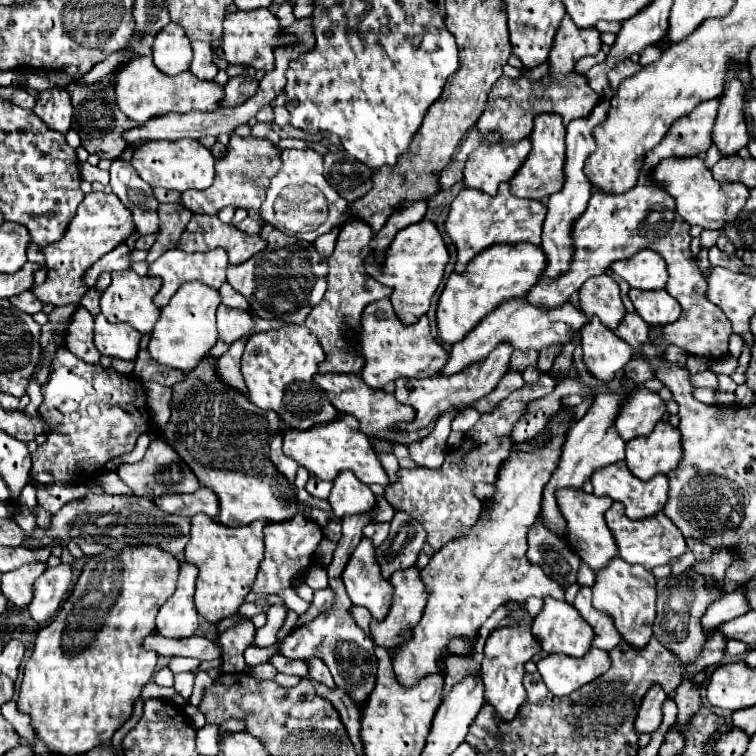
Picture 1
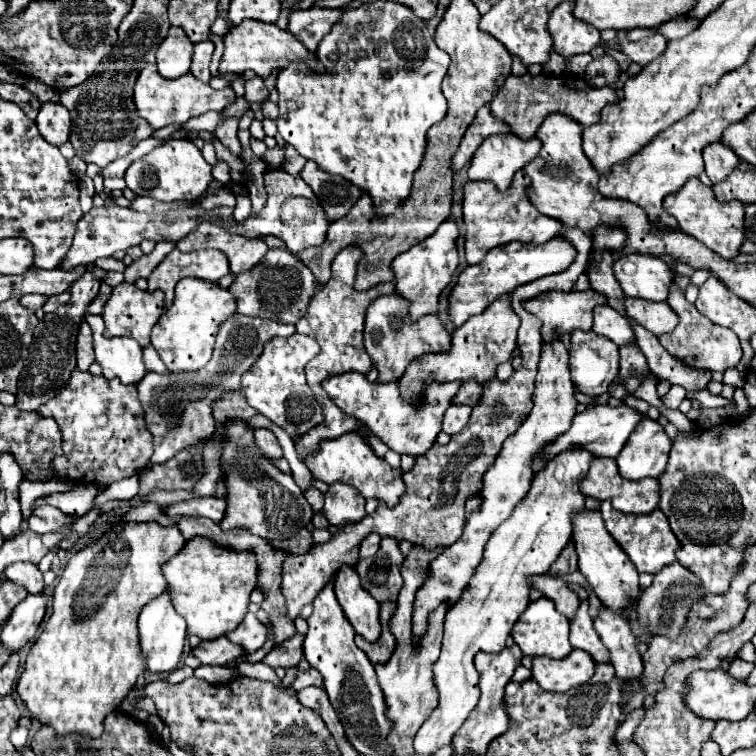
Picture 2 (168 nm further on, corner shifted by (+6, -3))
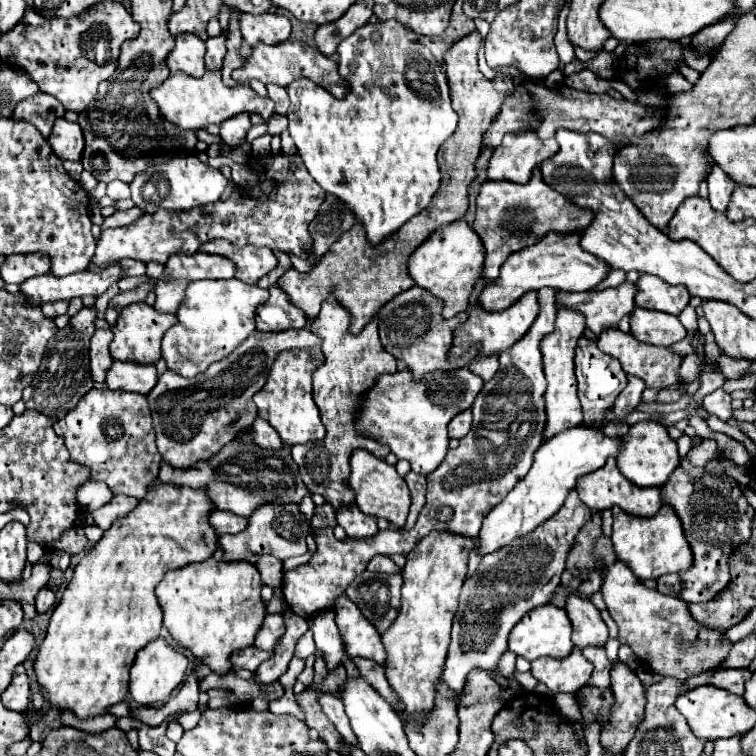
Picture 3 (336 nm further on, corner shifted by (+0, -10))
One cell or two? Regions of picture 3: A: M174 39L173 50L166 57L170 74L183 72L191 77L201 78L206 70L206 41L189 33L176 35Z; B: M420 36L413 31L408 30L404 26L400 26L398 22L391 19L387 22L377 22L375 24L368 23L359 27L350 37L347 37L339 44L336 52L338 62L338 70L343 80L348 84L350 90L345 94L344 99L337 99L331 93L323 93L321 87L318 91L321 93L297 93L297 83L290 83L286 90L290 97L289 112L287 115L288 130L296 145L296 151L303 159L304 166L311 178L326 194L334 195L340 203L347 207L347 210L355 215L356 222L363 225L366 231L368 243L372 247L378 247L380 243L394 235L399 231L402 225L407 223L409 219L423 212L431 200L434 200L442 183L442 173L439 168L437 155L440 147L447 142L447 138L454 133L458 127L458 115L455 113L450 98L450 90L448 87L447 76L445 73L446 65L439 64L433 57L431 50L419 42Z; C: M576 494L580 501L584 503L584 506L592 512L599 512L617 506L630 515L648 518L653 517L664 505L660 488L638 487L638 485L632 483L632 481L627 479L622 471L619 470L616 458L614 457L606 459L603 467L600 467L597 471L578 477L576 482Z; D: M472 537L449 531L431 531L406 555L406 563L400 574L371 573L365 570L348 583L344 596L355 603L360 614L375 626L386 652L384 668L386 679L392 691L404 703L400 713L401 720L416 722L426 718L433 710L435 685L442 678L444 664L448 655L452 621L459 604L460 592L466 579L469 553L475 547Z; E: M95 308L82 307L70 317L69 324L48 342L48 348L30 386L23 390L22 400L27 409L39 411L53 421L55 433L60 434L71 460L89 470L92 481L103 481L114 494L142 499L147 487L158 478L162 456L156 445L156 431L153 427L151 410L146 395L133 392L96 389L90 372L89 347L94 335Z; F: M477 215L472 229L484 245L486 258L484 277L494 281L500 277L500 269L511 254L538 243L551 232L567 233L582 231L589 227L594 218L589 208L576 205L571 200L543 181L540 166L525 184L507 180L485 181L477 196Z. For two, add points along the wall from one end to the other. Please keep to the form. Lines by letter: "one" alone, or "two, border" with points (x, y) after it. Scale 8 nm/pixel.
A: one
B: one
C: one
D: two, border (400, 573), (402, 584), (398, 613), (382, 635)
E: two, border (93, 388), (63, 416), (53, 421)
F: one

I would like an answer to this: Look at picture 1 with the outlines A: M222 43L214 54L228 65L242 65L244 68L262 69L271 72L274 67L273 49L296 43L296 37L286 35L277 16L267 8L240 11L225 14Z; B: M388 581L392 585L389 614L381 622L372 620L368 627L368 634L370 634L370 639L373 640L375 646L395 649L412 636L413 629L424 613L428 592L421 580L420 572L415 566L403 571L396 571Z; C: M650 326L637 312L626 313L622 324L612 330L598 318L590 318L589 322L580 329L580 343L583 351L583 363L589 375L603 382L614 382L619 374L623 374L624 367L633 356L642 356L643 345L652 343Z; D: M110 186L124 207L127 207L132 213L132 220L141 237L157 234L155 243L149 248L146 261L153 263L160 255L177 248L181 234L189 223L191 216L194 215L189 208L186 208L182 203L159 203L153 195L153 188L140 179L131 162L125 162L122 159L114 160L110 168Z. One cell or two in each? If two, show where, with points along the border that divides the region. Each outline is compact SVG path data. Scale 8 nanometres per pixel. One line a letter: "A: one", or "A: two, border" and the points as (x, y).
A: one
B: one
C: two, border (614, 330), (614, 333), (626, 343), (634, 355)
D: two, border (160, 204), (157, 207), (157, 234)

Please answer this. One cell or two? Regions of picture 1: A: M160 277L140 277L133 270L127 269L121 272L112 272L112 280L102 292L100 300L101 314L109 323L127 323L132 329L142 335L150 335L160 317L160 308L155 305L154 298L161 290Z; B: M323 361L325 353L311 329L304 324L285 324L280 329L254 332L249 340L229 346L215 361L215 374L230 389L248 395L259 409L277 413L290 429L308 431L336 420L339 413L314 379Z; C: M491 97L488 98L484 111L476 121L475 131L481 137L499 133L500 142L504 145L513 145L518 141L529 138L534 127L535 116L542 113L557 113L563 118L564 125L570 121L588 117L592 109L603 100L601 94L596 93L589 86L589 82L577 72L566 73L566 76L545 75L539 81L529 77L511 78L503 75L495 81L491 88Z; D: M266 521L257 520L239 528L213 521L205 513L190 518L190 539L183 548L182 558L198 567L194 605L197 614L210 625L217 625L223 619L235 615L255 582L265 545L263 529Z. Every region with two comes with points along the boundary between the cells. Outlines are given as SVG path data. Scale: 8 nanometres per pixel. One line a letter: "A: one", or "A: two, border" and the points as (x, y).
A: one
B: two, border (245, 341), (239, 362), (239, 371), (242, 374), (247, 394)
C: one
D: one

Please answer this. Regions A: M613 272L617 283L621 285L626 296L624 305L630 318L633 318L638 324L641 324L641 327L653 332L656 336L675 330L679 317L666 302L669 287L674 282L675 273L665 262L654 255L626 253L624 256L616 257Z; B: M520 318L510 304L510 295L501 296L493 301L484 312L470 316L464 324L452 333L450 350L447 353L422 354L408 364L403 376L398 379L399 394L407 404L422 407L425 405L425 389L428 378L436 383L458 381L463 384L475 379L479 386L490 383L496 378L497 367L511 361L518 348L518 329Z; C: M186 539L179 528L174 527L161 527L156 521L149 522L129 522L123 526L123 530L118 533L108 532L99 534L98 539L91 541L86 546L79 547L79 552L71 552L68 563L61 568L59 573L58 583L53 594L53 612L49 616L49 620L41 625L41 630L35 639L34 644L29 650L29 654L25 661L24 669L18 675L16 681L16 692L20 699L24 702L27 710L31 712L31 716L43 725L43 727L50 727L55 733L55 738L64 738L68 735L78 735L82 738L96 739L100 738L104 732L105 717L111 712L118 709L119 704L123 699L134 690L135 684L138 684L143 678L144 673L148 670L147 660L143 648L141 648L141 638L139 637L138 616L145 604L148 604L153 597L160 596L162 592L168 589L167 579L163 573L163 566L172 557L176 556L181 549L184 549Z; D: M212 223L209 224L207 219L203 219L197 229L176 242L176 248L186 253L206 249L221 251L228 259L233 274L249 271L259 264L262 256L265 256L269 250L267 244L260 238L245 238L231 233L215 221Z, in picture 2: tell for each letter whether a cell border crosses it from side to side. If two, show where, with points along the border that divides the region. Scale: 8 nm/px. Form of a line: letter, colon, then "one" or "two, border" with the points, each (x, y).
A: two, border (626, 297), (641, 297), (647, 300), (665, 301)
B: one
C: one
D: one

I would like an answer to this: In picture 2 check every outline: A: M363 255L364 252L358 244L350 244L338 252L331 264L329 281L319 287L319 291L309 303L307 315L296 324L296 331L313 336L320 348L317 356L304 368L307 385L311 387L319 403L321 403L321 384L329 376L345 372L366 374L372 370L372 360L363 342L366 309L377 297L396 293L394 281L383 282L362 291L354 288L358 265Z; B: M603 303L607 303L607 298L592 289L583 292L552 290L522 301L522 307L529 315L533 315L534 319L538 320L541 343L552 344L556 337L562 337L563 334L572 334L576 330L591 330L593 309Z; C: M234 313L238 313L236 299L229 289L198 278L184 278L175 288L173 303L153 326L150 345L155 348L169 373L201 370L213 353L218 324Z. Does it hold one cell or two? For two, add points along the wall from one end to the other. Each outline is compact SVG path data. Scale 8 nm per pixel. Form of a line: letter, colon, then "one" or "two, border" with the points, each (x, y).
A: one
B: one
C: one

